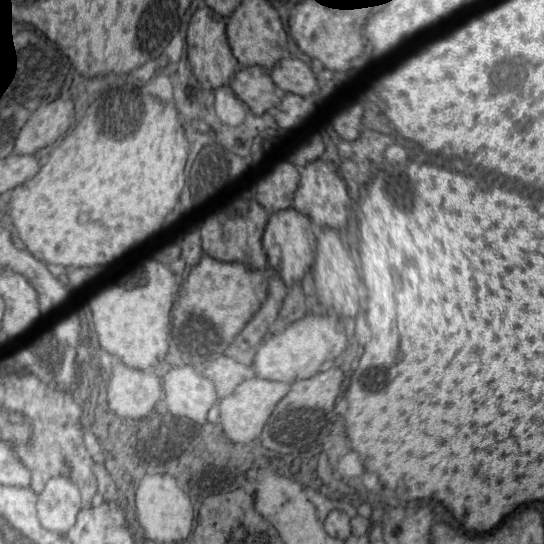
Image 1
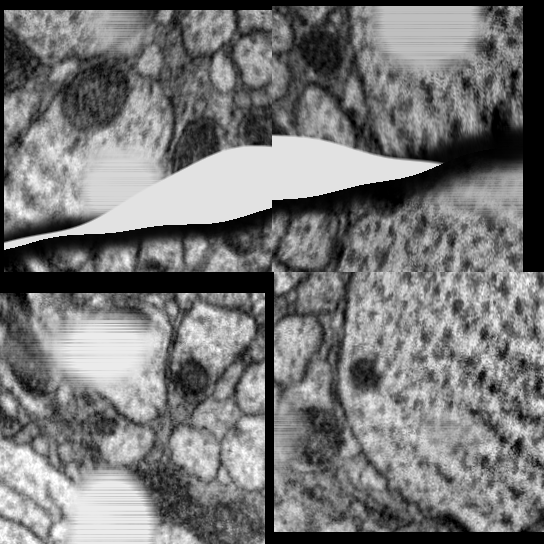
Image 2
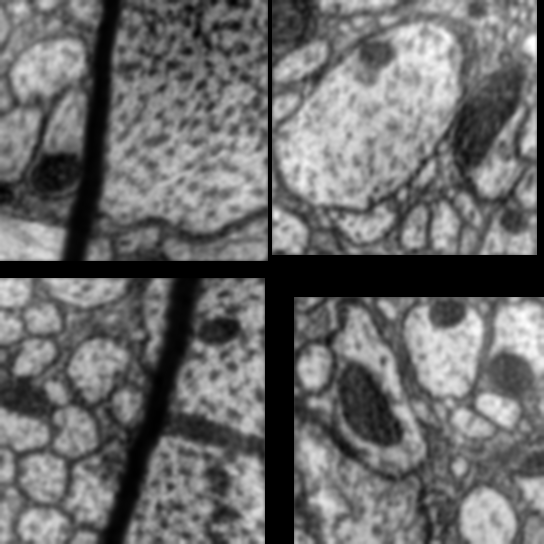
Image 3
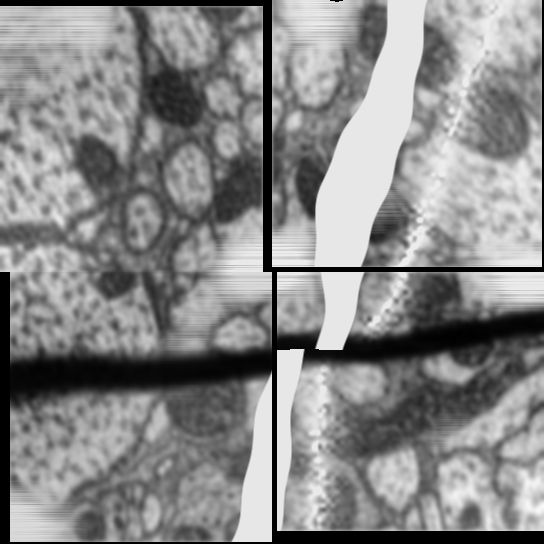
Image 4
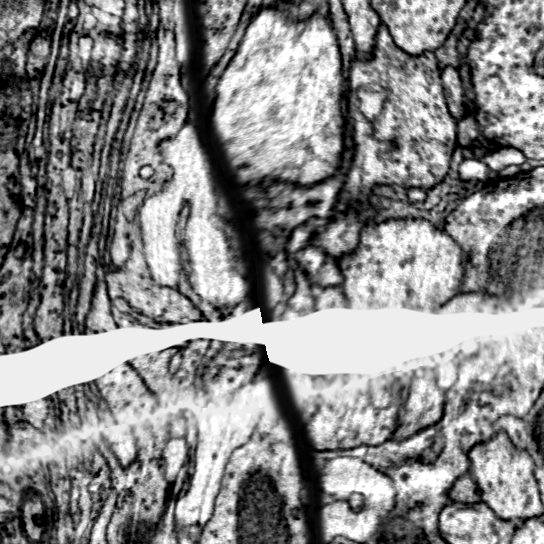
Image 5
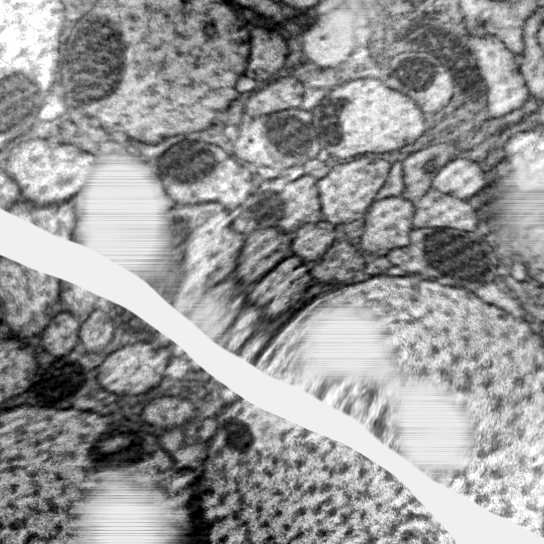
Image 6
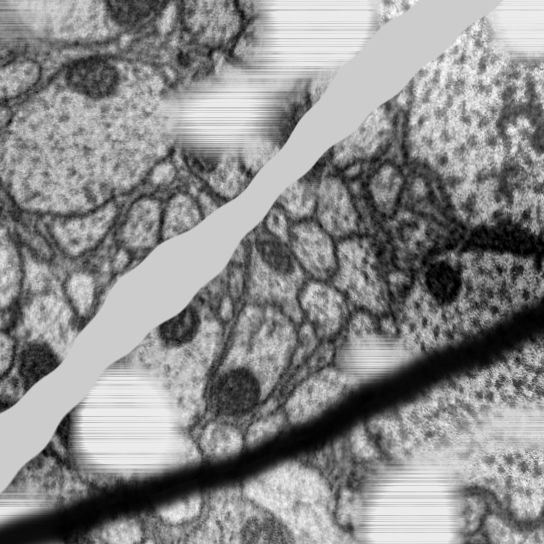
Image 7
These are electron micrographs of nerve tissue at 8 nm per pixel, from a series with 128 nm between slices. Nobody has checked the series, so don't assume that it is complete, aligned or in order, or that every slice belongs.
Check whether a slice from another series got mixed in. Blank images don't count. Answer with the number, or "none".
5

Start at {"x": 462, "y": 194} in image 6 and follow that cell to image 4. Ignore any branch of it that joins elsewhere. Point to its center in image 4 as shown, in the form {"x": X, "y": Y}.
{"x": 366, "y": 378}

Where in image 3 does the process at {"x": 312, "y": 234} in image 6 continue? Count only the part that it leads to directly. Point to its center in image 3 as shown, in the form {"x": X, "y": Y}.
{"x": 42, "y": 529}

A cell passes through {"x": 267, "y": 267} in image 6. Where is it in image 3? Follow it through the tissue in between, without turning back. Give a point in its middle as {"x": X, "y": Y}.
{"x": 42, "y": 475}

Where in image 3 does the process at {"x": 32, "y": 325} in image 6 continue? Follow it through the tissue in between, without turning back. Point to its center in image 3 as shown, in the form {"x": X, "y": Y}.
{"x": 5, "y": 286}

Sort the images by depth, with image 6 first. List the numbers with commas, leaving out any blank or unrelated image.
6, 4, 2, 1, 7, 3

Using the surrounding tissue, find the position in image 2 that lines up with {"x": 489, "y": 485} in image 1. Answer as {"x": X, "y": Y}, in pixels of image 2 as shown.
{"x": 509, "y": 497}

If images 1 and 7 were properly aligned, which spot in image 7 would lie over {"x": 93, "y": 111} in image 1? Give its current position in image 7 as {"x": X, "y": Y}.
{"x": 55, "y": 77}

